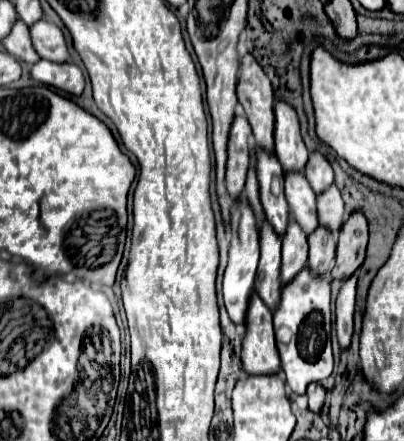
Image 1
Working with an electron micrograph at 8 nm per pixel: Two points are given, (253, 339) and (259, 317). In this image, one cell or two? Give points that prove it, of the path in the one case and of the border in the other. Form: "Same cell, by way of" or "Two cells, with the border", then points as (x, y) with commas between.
Same cell, by way of (255, 328)

